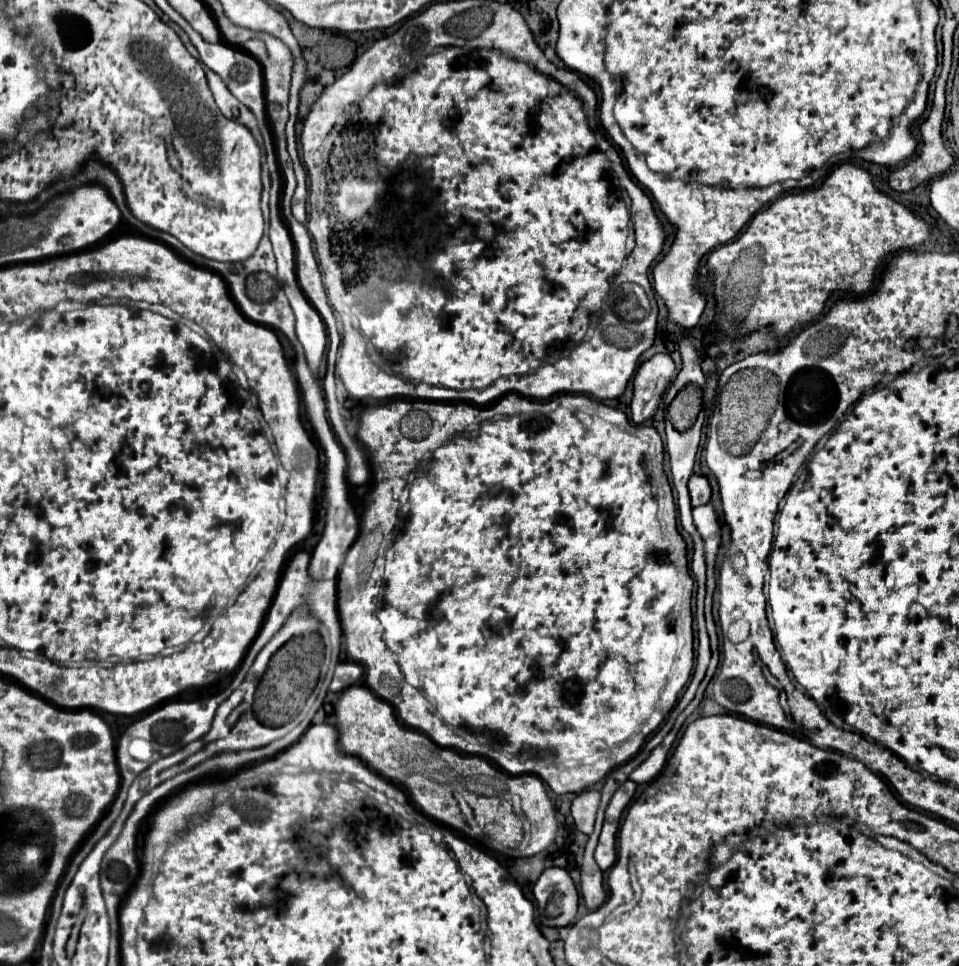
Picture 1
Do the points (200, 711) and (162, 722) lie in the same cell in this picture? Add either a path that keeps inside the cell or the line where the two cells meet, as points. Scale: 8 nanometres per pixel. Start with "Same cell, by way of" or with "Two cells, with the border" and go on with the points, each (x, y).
Same cell, by way of (170, 725)

